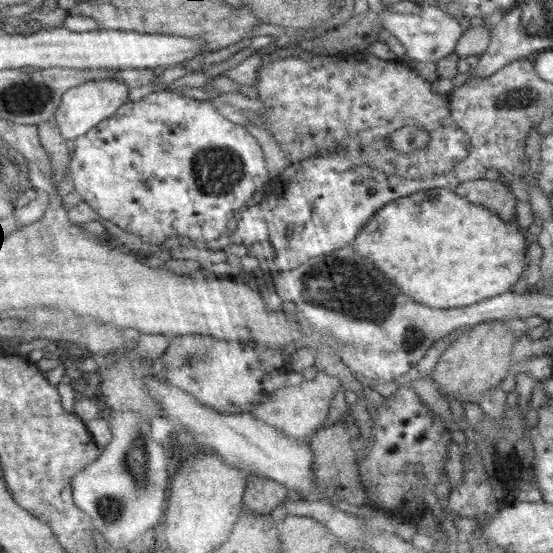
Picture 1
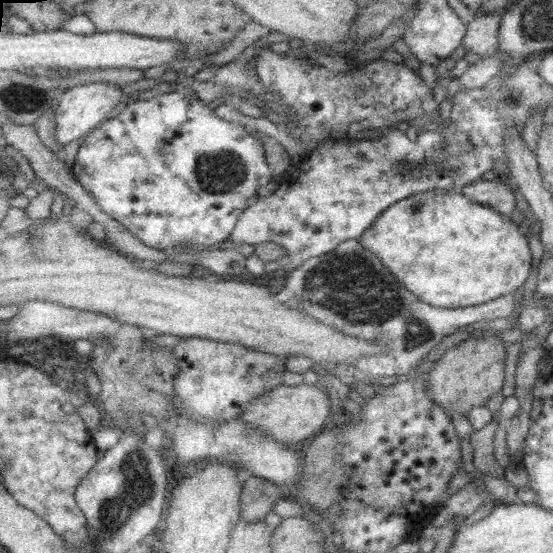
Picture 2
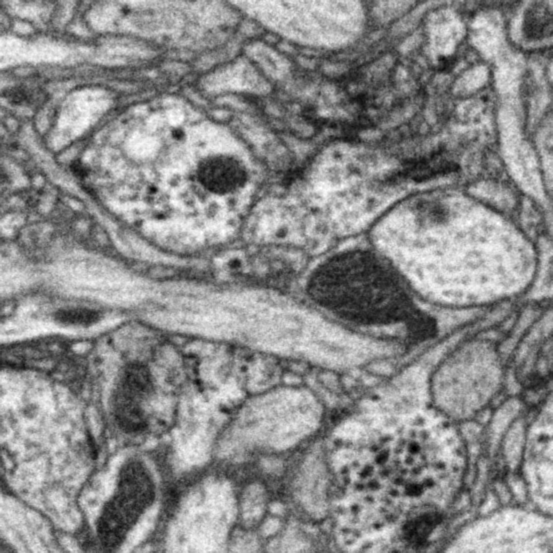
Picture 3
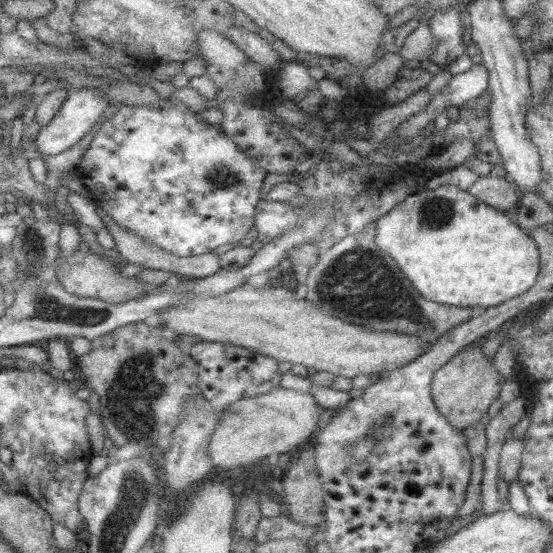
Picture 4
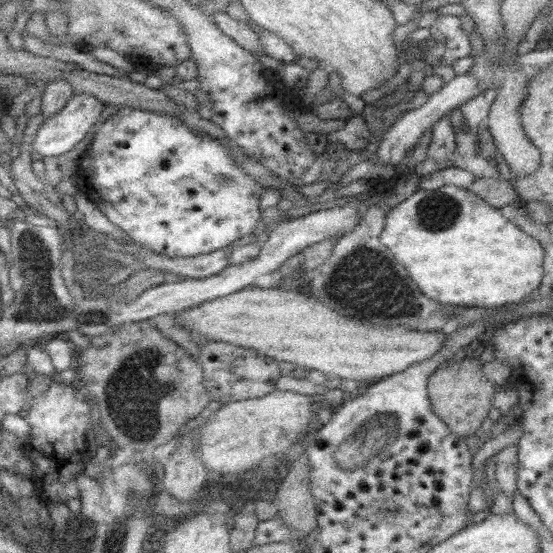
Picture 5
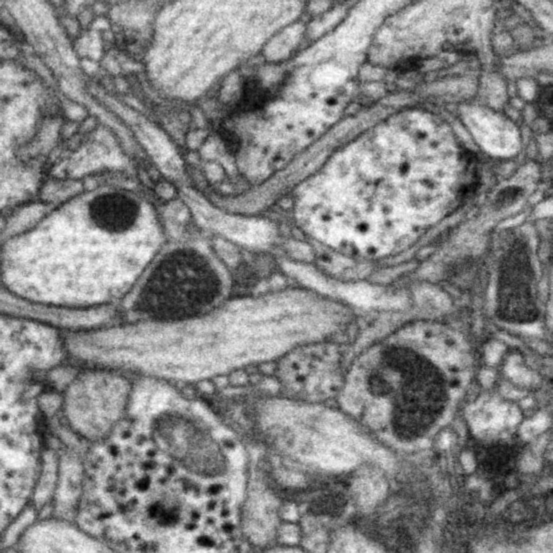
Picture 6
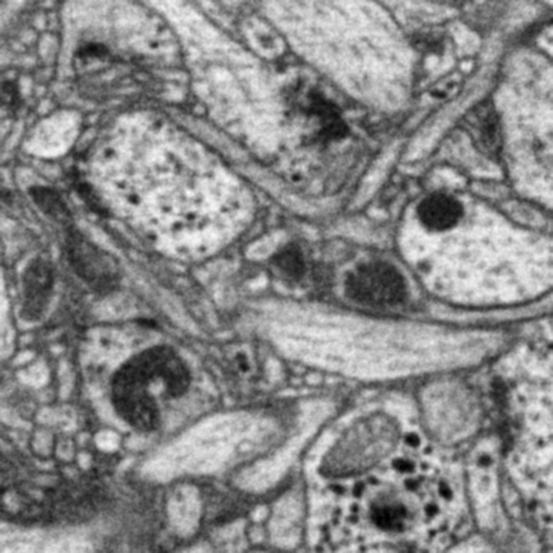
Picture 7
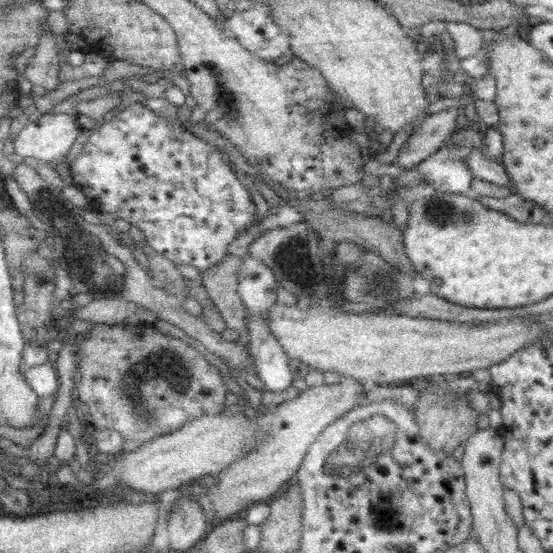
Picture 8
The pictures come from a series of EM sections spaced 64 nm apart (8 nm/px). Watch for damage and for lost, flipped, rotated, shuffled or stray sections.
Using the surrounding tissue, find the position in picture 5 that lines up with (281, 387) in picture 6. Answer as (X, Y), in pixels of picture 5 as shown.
(271, 387)

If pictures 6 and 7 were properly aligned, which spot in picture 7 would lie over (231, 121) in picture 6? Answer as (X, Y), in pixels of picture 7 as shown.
(321, 121)

